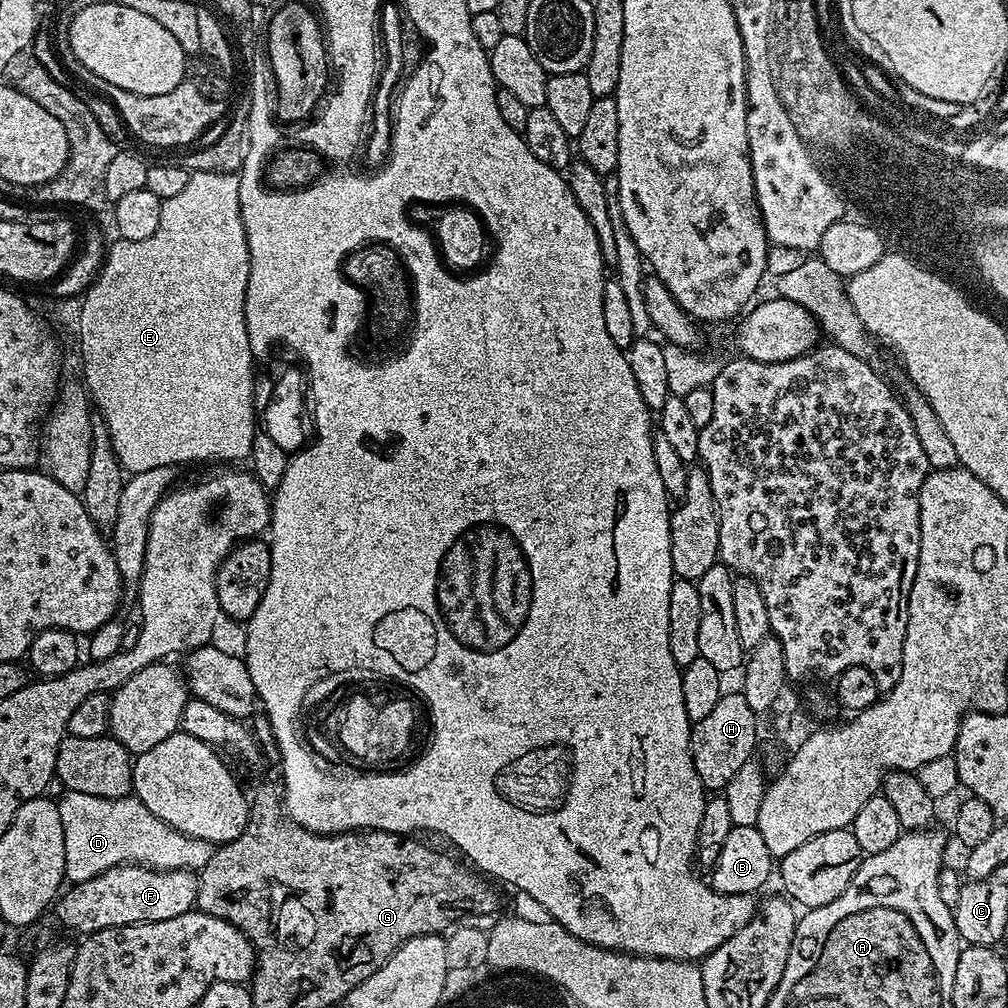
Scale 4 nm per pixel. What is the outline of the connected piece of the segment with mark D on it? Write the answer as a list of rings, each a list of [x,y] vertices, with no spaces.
[[[65,791],[63,797],[57,799],[58,813],[64,831],[65,879],[69,883],[80,883],[104,873],[106,869],[120,864],[140,864],[147,868],[186,869],[200,871],[204,868],[215,852],[215,845],[206,840],[194,839],[178,830],[174,830],[168,823],[162,822],[156,815],[151,814],[141,800],[135,796],[122,799],[98,798],[90,794],[78,794]]]

